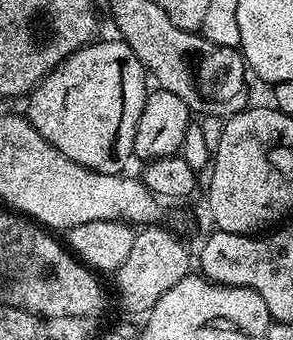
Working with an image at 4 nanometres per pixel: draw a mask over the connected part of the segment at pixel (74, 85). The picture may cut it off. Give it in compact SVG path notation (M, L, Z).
M112 38L79 48L45 76L28 96L27 118L63 157L92 171L120 175L134 158L133 142L147 94L147 72L124 41Z

